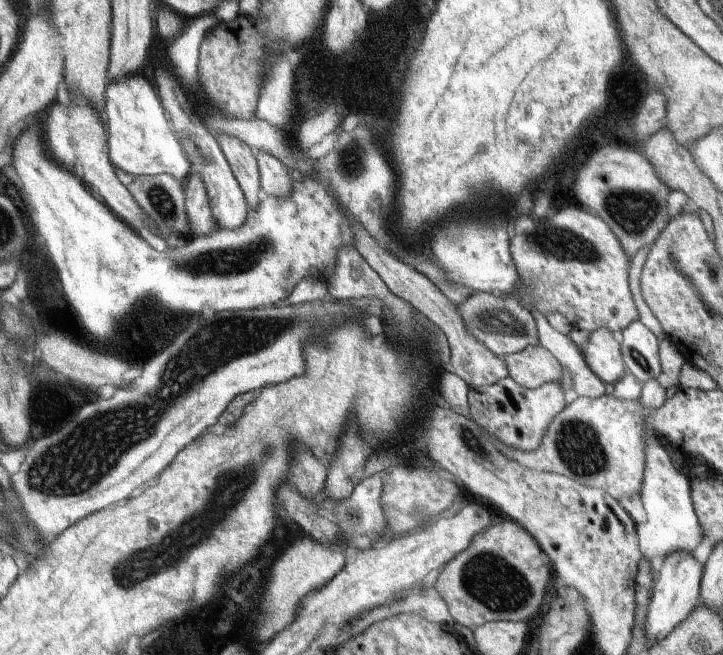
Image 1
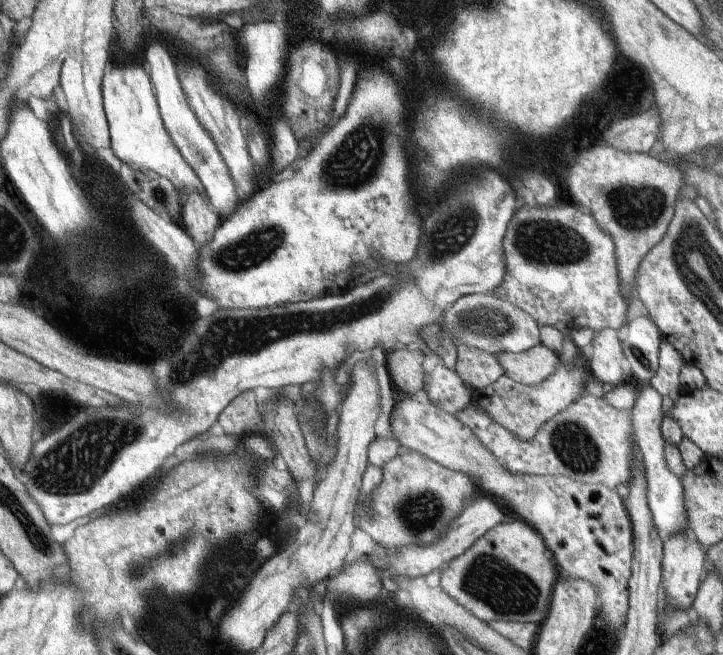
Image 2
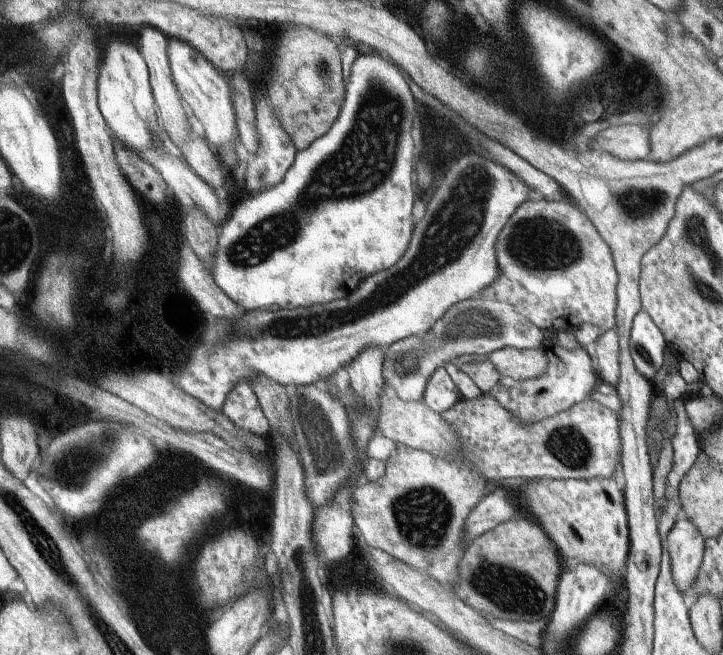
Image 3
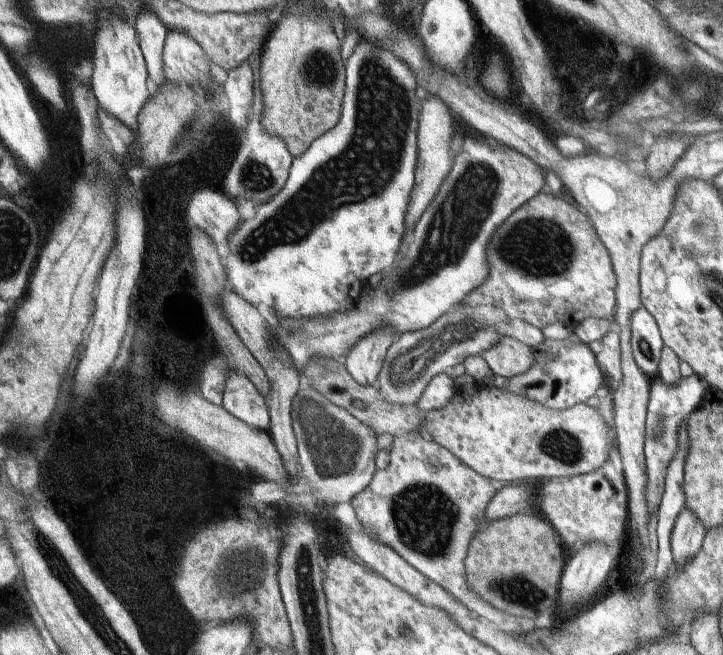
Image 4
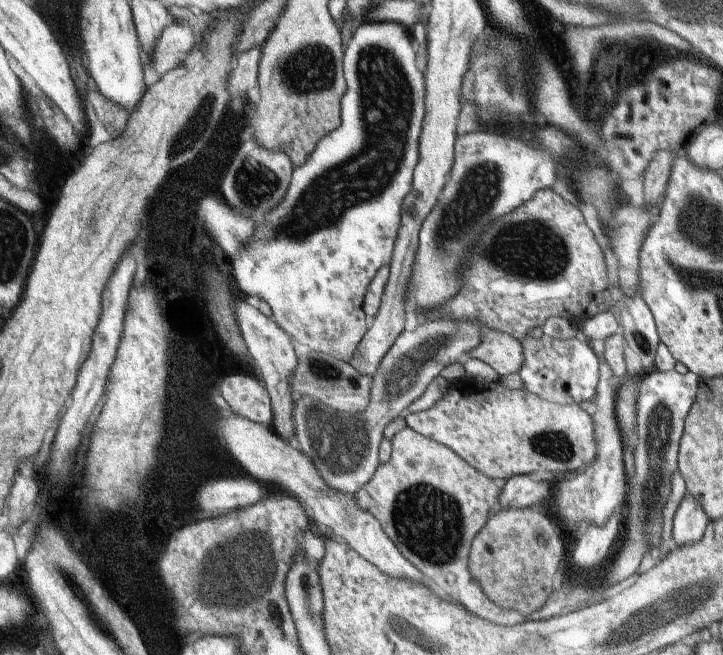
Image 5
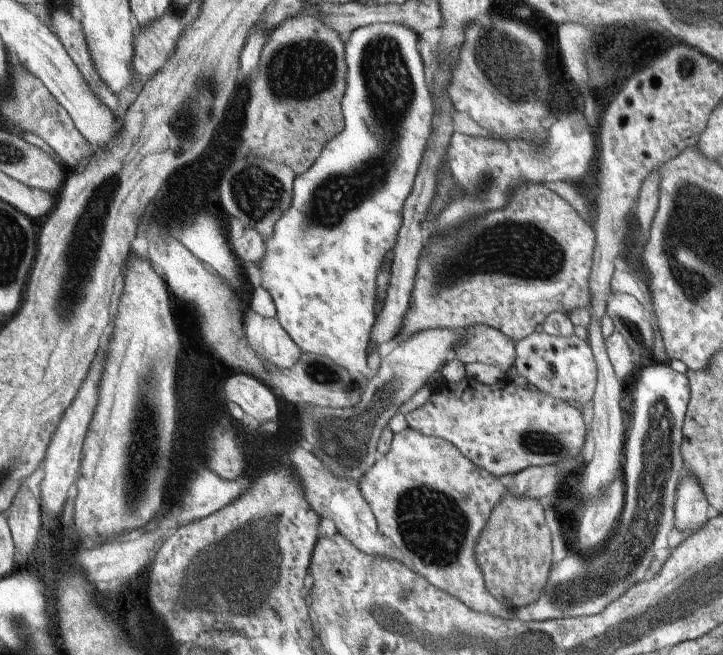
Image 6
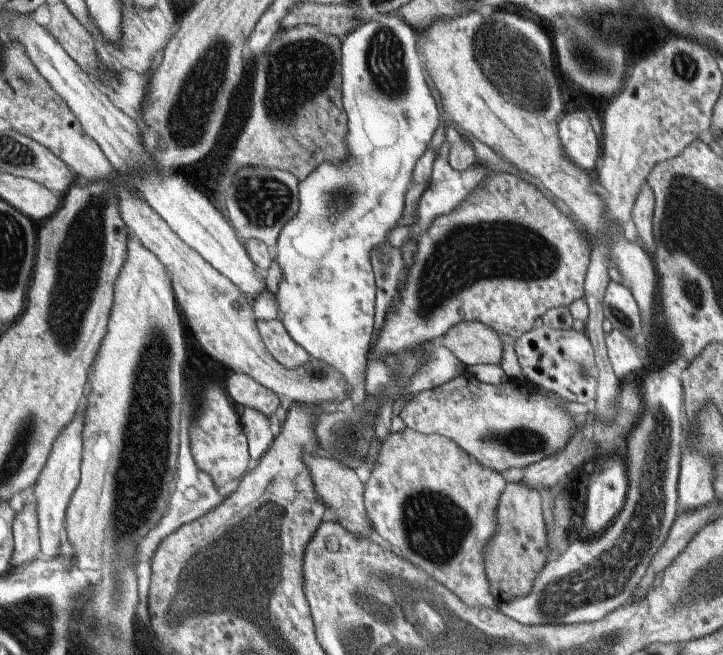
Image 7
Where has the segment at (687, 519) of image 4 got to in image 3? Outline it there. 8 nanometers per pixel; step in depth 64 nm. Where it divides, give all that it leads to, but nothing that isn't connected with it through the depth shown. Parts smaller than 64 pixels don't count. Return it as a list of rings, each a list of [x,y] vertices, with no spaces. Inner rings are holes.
[[[689,520],[673,523],[665,536],[665,552],[669,556],[673,584],[682,595],[695,582],[695,576],[703,558],[704,538]]]

